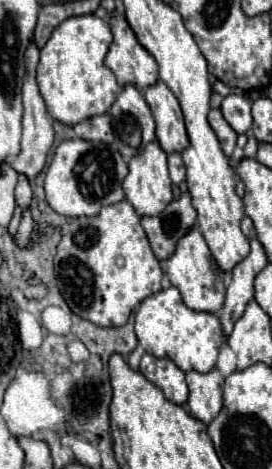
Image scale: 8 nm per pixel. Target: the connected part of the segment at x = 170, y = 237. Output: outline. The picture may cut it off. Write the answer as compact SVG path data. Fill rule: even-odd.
M183 193L177 201L171 201L163 213L155 217L141 217L141 225L149 237L151 249L157 259L167 259L183 233L195 223L195 209L191 205L191 195Z

